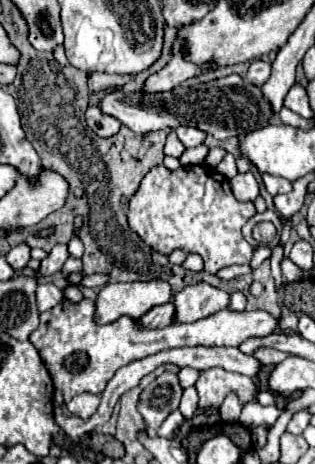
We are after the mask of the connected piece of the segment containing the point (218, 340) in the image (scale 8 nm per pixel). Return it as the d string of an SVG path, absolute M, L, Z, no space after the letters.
M82 299L78 303L60 301L60 305L56 305L54 309L40 313L40 325L30 333L30 341L38 349L52 377L54 389L58 389L64 395L64 403L68 403L74 395L84 391L100 395L114 373L136 359L144 359L172 347L238 347L248 337L270 335L276 329L276 323L278 319L268 311L258 309L234 313L230 309L224 309L196 323L172 323L164 329L142 329L132 317L120 317L112 323L100 325L94 321L94 301Z

